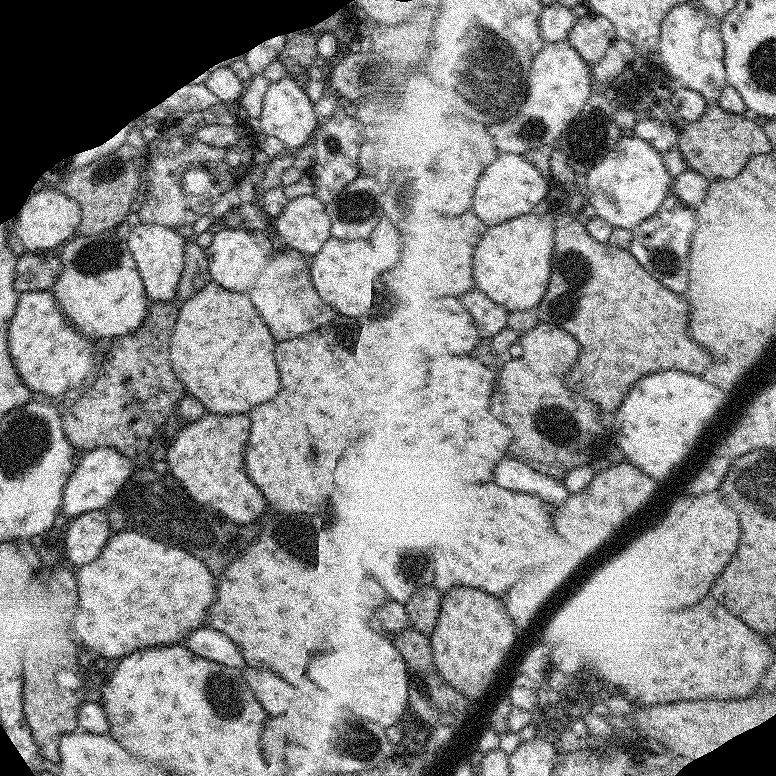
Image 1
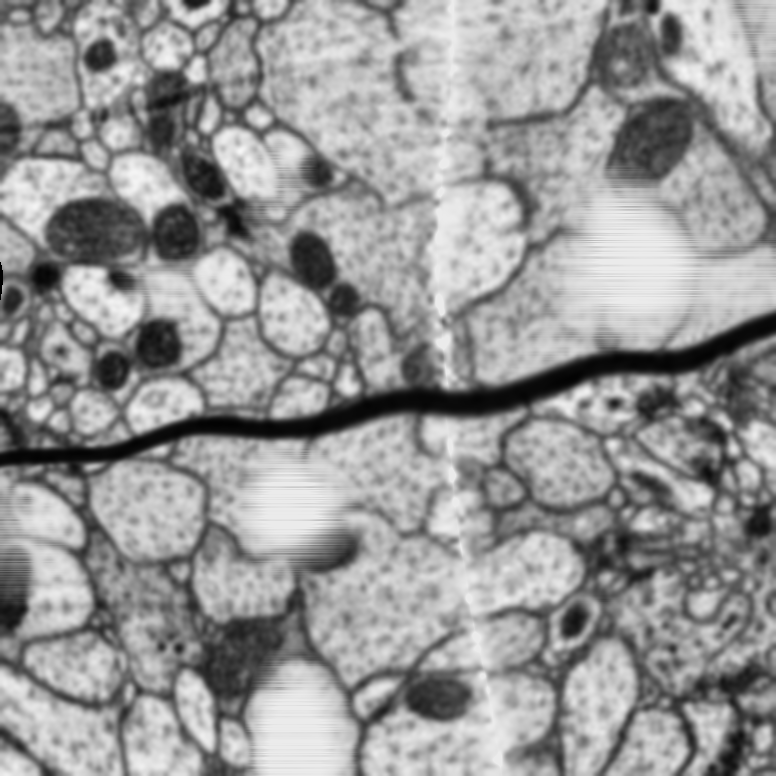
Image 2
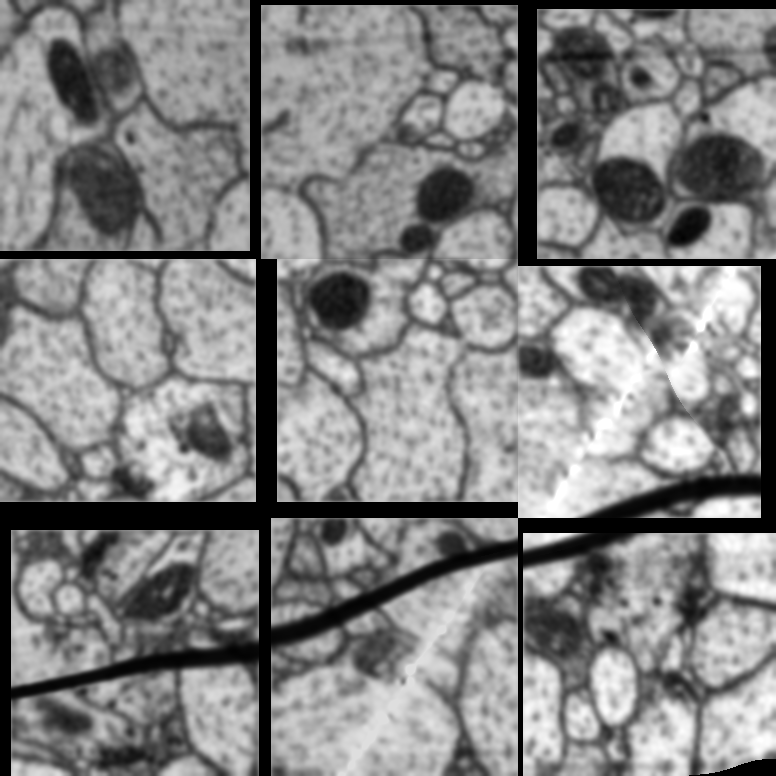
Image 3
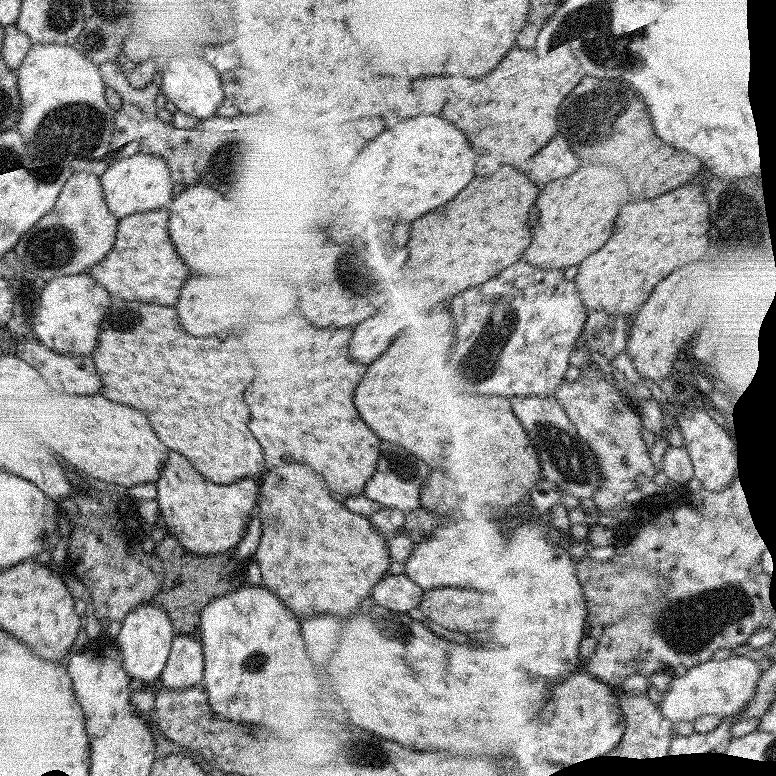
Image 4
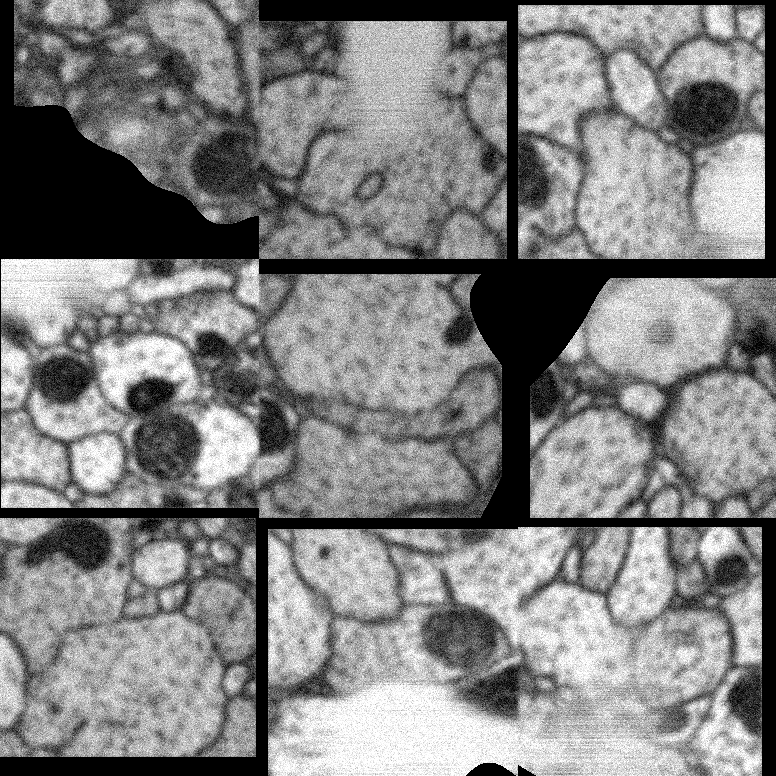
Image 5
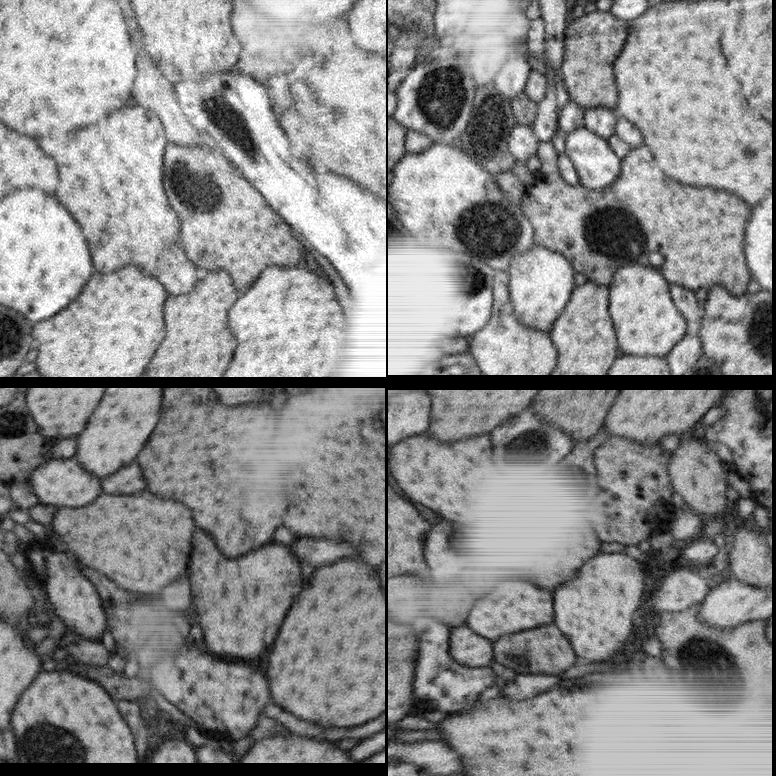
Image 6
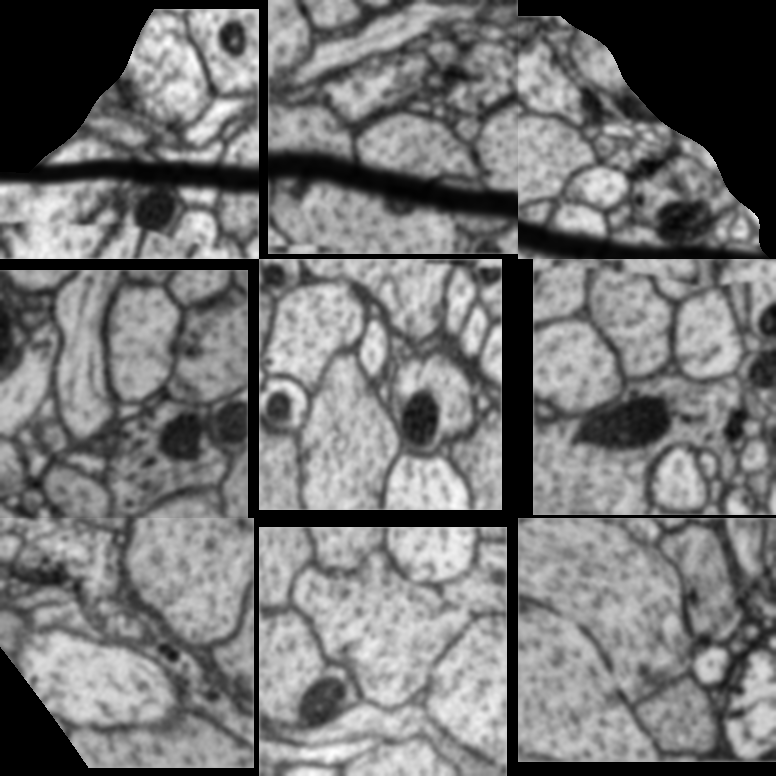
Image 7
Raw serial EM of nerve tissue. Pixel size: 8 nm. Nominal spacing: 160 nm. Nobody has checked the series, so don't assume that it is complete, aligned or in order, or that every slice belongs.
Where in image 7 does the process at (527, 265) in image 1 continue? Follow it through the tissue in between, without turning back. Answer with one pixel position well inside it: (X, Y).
(568, 360)

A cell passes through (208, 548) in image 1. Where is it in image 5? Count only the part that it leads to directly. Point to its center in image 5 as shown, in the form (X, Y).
(761, 321)

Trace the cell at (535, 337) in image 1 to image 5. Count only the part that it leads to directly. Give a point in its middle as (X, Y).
(708, 84)

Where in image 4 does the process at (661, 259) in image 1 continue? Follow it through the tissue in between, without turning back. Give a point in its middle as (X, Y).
(241, 88)

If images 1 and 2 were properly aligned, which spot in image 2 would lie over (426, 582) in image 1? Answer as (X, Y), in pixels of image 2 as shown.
(482, 463)

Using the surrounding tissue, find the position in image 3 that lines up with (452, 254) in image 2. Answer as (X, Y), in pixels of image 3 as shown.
(276, 243)

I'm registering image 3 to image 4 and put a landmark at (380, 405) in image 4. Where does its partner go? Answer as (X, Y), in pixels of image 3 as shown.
(346, 453)

